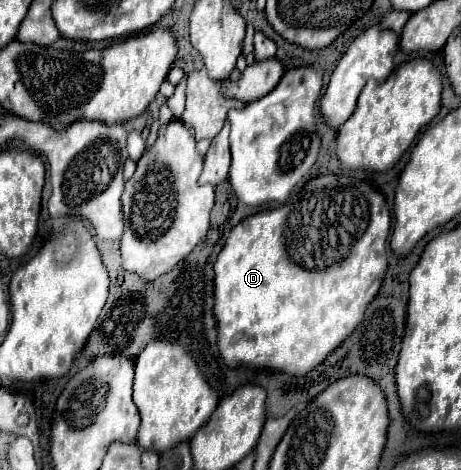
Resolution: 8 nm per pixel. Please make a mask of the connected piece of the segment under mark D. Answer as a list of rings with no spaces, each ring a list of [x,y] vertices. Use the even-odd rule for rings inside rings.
[[[347,175],[315,177],[285,205],[255,213],[237,223],[215,263],[213,313],[223,361],[229,367],[273,369],[297,377],[323,365],[363,321],[367,305],[383,283],[389,229],[391,217],[385,197],[367,181]]]

